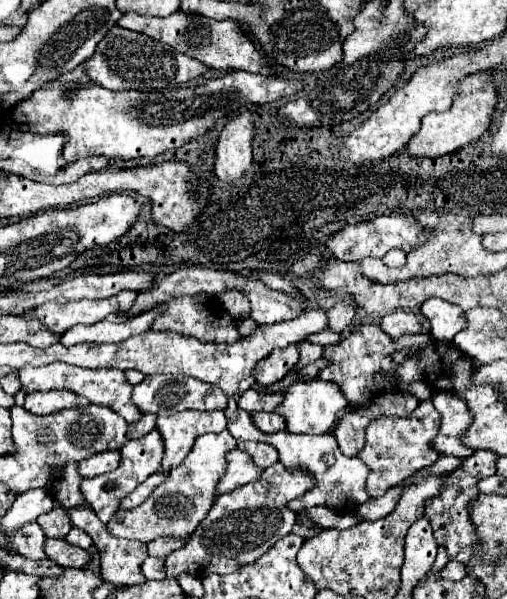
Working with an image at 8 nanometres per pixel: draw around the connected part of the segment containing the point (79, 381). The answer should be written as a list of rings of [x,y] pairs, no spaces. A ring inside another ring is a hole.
[[[52,362],[48,366],[24,366],[18,370],[22,390],[26,394],[32,392],[48,392],[48,390],[70,390],[74,394],[80,394],[88,398],[92,404],[112,408],[118,412],[126,422],[136,422],[140,420],[142,412],[138,412],[136,404],[132,402],[132,384],[126,380],[124,372],[110,368],[110,370],[90,370],[90,368],[80,368],[80,366],[70,366],[64,362]]]

